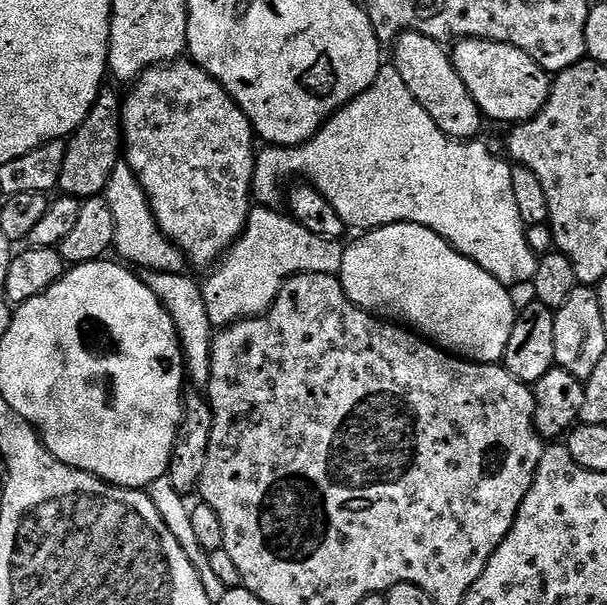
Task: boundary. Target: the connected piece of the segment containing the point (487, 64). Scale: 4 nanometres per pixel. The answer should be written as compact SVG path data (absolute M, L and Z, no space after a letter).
M462 38L452 45L451 55L459 78L463 78L467 90L471 90L471 98L475 98L488 119L490 116L493 120L502 120L505 126L519 124L539 114L547 102L550 73L542 70L531 57L515 46L494 40Z

